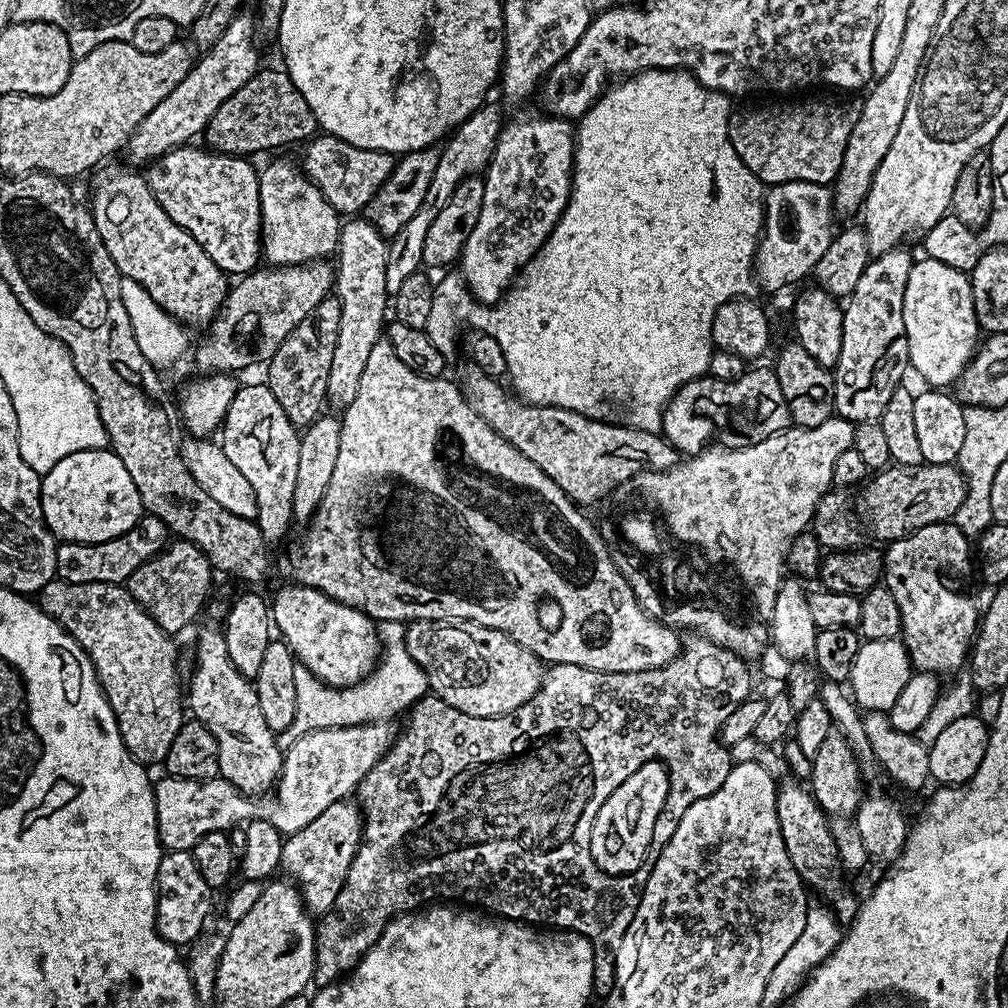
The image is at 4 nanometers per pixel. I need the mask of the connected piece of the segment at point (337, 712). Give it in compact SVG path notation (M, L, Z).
M381 620L376 625L376 637L382 649L380 659L370 675L351 684L349 688L331 688L322 683L310 670L297 667L294 682L298 686L298 710L294 714L294 722L282 733L278 740L287 746L300 736L319 728L345 728L359 724L374 724L377 720L391 721L392 716L407 713L412 705L418 703L423 696L429 695L430 689L426 674L414 658L406 650L404 637L405 625L399 620Z

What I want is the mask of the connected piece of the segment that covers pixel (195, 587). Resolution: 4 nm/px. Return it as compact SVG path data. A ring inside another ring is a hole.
M173 539L154 558L150 558L126 581L128 593L148 612L150 618L166 633L177 634L200 611L208 600L212 588L214 569L203 550L189 540Z

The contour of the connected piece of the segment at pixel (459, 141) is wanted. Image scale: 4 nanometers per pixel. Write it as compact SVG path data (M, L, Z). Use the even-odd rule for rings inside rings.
M492 103L481 104L477 112L465 118L447 137L446 143L439 149L440 156L435 157L434 178L430 178L430 187L426 189L426 198L422 198L422 206L418 206L414 218L410 218L410 222L406 222L406 226L402 226L402 230L398 230L398 234L391 237L386 262L386 290L389 294L395 294L410 274L421 271L422 245L426 233L434 223L434 217L442 210L442 206L450 202L450 194L458 190L458 186L466 177L480 176L492 160L492 154L496 150L496 139L500 137L506 123L503 110Z

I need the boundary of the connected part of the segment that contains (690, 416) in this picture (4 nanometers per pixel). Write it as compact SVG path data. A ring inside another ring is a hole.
M749 367L734 382L715 380L710 375L703 375L699 380L692 380L682 386L673 396L668 409L664 411L664 427L662 435L669 440L677 453L691 458L697 452L705 451L709 445L723 446L726 448L745 448L754 442L762 442L762 438L770 438L770 434L778 434L789 427L792 415L786 406L786 398L782 394L782 386L778 386L778 378L771 367Z

